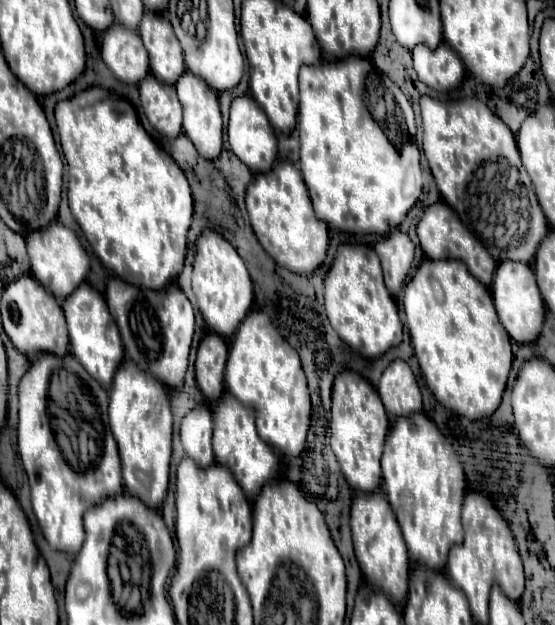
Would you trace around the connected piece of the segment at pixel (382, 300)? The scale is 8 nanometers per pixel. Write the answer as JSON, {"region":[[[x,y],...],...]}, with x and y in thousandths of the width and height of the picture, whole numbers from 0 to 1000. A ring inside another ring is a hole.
{"region":[[[613,390],[584,442],[587,502],[609,538],[659,573],[677,573],[724,547],[724,515],[714,483],[695,464],[685,416],[663,390]]]}

